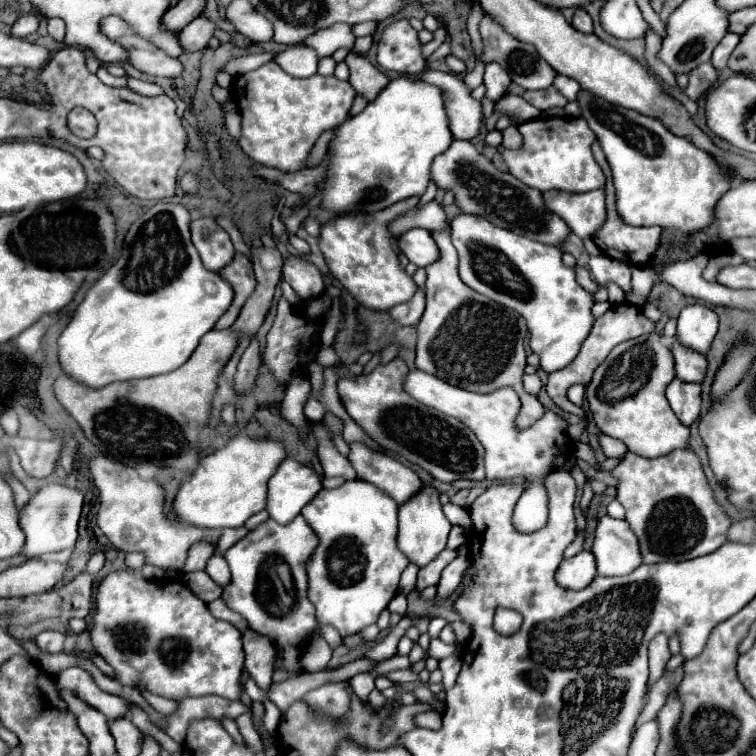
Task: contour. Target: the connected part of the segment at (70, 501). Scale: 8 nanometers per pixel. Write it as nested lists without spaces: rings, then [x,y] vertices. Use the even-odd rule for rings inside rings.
[[[48,484],[38,494],[34,494],[24,510],[20,510],[20,526],[26,534],[26,546],[22,550],[28,558],[42,558],[46,554],[58,554],[64,550],[74,550],[78,538],[78,520],[82,512],[82,492],[76,488]]]

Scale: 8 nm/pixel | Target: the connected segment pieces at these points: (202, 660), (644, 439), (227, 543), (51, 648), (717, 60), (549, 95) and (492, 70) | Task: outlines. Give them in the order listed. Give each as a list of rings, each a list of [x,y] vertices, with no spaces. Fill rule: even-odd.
[[[134,570],[108,574],[96,592],[92,642],[96,652],[116,670],[118,682],[124,686],[136,686],[142,682],[152,694],[172,700],[208,694],[228,700],[240,698],[240,674],[244,666],[242,634],[232,624],[214,618],[208,606],[178,580],[146,580]]]
[[[656,332],[618,344],[608,354],[608,358],[596,368],[592,382],[586,386],[588,408],[590,408],[590,414],[596,422],[596,426],[600,428],[600,432],[622,440],[626,444],[628,452],[636,452],[642,458],[660,458],[676,448],[688,448],[690,430],[676,418],[676,414],[672,412],[672,408],[664,396],[664,388],[668,382],[672,382],[672,376],[676,376],[672,352],[670,352],[670,348],[666,348],[660,342],[660,336]]]
[[[240,526],[240,528],[224,528],[222,534],[220,534],[220,540],[218,540],[218,554],[224,554],[232,544],[236,544],[240,538],[244,538],[248,534],[246,526]]]
[[[42,632],[36,636],[34,642],[44,652],[50,652],[50,654],[64,652],[64,634],[60,632]]]
[[[728,32],[728,34],[724,36],[724,40],[714,48],[714,52],[712,52],[712,64],[714,64],[716,70],[726,68],[728,58],[730,58],[730,54],[732,54],[732,50],[736,48],[738,42],[740,42],[740,34]]]
[[[546,88],[546,90],[538,90],[538,92],[524,92],[524,98],[532,106],[536,106],[540,112],[546,112],[552,108],[564,108],[568,104],[568,100],[556,88]]]
[[[490,62],[486,64],[486,72],[484,72],[484,86],[486,86],[486,96],[490,100],[500,100],[506,90],[510,86],[511,78],[508,72],[498,64],[498,62]]]

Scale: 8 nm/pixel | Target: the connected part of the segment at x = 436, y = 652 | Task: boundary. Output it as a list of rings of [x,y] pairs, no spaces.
[[[435,638],[430,641],[427,653],[429,657],[432,656],[433,658],[440,661],[454,654],[455,650],[455,645],[444,644],[439,638]]]

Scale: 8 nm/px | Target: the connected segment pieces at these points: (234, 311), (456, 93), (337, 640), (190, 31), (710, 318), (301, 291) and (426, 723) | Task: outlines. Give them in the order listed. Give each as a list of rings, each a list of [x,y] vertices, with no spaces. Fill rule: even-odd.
[[[234,254],[234,260],[222,268],[222,276],[234,288],[234,302],[230,304],[228,312],[220,320],[236,320],[240,308],[248,300],[250,292],[256,288],[256,278],[252,272],[252,262],[244,254]]]
[[[428,70],[420,78],[428,84],[442,88],[446,112],[448,112],[448,120],[450,120],[450,128],[452,128],[454,138],[472,140],[474,136],[480,134],[482,120],[484,120],[482,104],[480,104],[480,100],[472,98],[470,88],[464,84],[462,76],[456,76],[450,72]]]
[[[324,624],[324,626],[320,626],[318,628],[320,630],[320,634],[322,634],[322,638],[332,646],[332,648],[336,648],[338,644],[342,644],[342,638],[340,638],[340,634],[336,632],[336,628],[334,626],[330,626],[330,624]]]
[[[198,16],[186,28],[182,28],[180,42],[184,44],[186,52],[204,50],[208,46],[210,38],[214,36],[214,30],[216,30],[216,22],[214,20],[210,20],[208,16]]]
[[[690,304],[678,316],[676,338],[696,352],[708,352],[718,330],[718,316],[712,308],[704,304]]]
[[[288,256],[282,268],[282,280],[288,282],[302,300],[318,298],[324,292],[324,282],[318,268],[300,256]]]
[[[436,710],[422,712],[420,716],[416,716],[416,726],[428,728],[428,730],[438,730],[442,726],[442,714]]]

